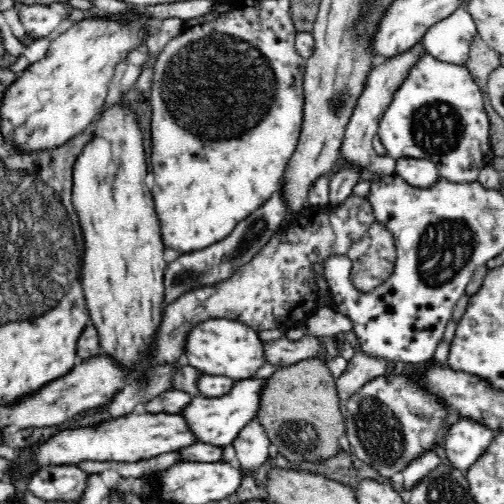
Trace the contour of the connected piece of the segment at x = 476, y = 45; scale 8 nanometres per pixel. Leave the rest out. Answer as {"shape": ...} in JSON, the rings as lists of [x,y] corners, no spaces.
{"shape":[[[476,35],[470,43],[469,58],[466,62],[467,69],[473,79],[478,83],[483,94],[487,94],[487,80],[489,74],[500,66],[501,54],[490,48],[480,35]]]}

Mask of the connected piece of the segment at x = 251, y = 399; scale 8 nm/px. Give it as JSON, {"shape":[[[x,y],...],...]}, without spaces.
{"shape":[[[254,377],[235,381],[228,394],[220,395],[218,398],[193,397],[190,404],[184,406],[180,415],[188,423],[188,429],[192,429],[192,434],[196,435],[196,442],[224,448],[228,444],[233,444],[233,440],[238,436],[242,427],[246,426],[246,423],[257,418],[262,388],[264,388],[264,379]]]}

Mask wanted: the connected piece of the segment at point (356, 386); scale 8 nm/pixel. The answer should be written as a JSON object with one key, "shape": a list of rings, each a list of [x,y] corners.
{"shape":[[[356,351],[348,361],[346,370],[335,379],[338,398],[342,405],[369,380],[385,375],[387,368],[386,359]]]}

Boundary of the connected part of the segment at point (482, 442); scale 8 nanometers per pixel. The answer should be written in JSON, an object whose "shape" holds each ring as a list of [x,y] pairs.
{"shape":[[[460,417],[445,434],[444,448],[452,467],[465,472],[494,440],[494,431],[468,417]]]}

